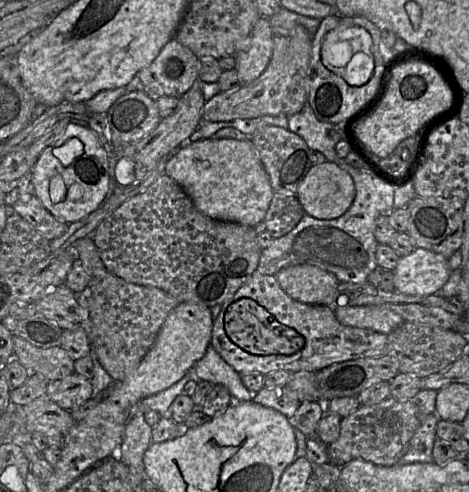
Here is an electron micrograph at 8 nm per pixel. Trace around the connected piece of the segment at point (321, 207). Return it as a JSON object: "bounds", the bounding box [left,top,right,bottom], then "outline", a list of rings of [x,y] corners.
{"bounds":[296,160,355,220],"outline":[[[328,160],[313,165],[296,190],[304,212],[321,220],[342,216],[352,205],[355,193],[350,174]]]}

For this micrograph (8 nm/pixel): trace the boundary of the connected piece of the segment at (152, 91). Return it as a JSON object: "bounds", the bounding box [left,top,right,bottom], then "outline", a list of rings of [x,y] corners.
{"bounds":[136,39,198,97],"outline":[[[176,39],[170,40],[153,62],[136,75],[149,96],[180,97],[198,81],[198,57]]]}

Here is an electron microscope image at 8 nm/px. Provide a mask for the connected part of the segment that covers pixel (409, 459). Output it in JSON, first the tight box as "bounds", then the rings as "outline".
{"bounds":[397,413,439,465],"outline":[[[435,413],[423,418],[421,425],[415,431],[409,442],[408,451],[397,464],[404,465],[417,462],[433,462],[432,449],[437,438],[436,426],[439,420]]]}

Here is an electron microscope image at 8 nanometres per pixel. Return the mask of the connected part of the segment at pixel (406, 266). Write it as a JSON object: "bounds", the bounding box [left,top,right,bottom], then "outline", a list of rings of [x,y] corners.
{"bounds":[393,248,448,296],"outline":[[[424,248],[400,257],[393,271],[395,291],[409,296],[438,294],[448,281],[448,259]]]}

